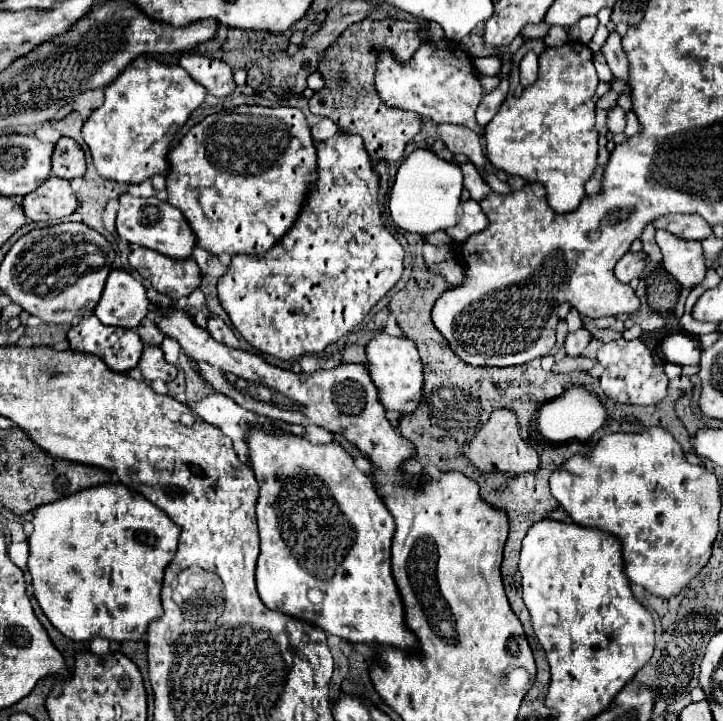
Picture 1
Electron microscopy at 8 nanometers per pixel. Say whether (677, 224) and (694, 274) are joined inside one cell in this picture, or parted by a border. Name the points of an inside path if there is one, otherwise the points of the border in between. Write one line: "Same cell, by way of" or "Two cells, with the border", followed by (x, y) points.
Two cells, with the border (656, 230), (667, 230), (669, 231), (669, 233), (682, 237), (686, 240), (700, 240)

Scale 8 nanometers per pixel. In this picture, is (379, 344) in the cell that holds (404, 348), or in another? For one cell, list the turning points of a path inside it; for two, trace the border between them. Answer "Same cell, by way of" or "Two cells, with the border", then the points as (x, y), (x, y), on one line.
Same cell, by way of (392, 344)

